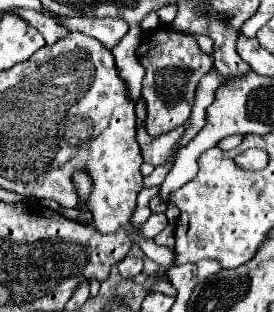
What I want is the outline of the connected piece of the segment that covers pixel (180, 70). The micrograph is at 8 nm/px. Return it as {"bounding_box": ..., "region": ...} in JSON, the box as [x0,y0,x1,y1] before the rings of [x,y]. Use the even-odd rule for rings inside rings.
{"bounding_box":[138,28,212,136],"region":[[[158,28],[144,32],[142,44],[138,48],[138,60],[146,68],[146,76],[142,80],[142,96],[148,104],[148,134],[160,136],[172,128],[182,126],[190,118],[200,78],[212,70],[212,56],[204,54],[192,36]]]}

